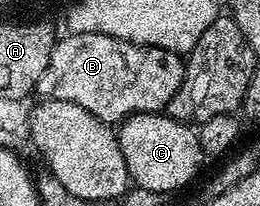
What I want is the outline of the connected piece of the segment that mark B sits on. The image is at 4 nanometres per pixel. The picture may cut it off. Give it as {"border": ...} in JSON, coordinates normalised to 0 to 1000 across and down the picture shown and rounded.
{"border":[[[269,155],[242,194],[235,180],[212,209],[200,282],[185,282],[185,340],[154,359],[138,447],[162,476],[292,495],[292,515],[323,515],[323,534],[338,534],[404,602],[438,612],[531,544],[619,549],[662,476],[662,456],[692,437],[712,354],[704,277],[681,252],[588,233],[565,214],[512,214],[381,155]]]}

